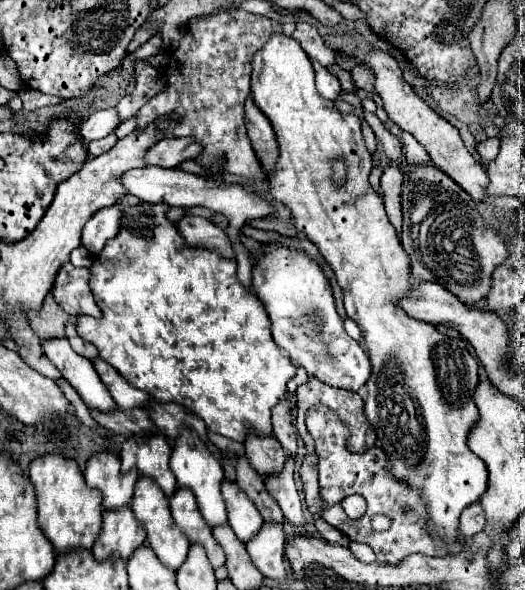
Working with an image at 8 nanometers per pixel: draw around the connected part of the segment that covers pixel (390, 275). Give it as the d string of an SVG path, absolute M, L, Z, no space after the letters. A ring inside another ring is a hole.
M285 34L271 36L253 56L251 66L251 94L261 112L271 120L279 144L277 166L273 168L273 174L265 174L265 182L269 184L269 190L273 190L273 198L289 206L297 230L307 234L333 268L337 282L345 292L347 316L355 320L363 332L363 344L373 366L367 382L369 392L365 398L365 416L377 432L377 446L389 456L387 468L411 488L421 490L429 512L429 534L443 538L449 554L457 554L461 552L461 544L457 542L459 516L487 490L487 468L467 446L467 436L477 422L477 406L473 400L479 382L477 358L471 356L467 344L459 338L451 340L435 326L429 326L429 322L409 318L409 314L397 306L415 284L409 270L409 254L405 254L395 228L387 220L381 196L369 186L371 154L363 142L361 120L355 114L339 112L331 100L321 98L315 88L311 60L299 42ZM333 158L345 158L345 166L349 166L345 186L337 186L331 178Z

